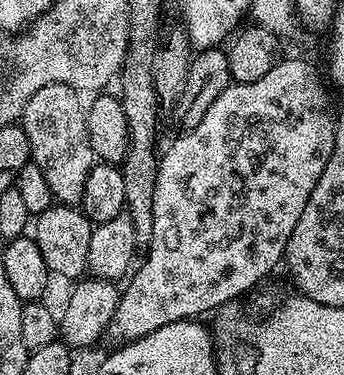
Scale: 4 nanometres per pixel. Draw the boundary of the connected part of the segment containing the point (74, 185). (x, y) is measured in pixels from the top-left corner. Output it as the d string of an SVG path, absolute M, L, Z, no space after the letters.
M64 84L41 86L41 90L29 98L21 117L33 163L45 174L52 197L68 206L82 205L85 178L89 178L89 170L97 163L89 142L85 104L79 100L82 100L80 93Z

